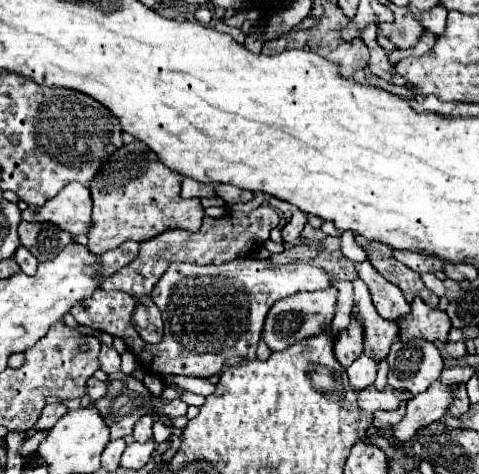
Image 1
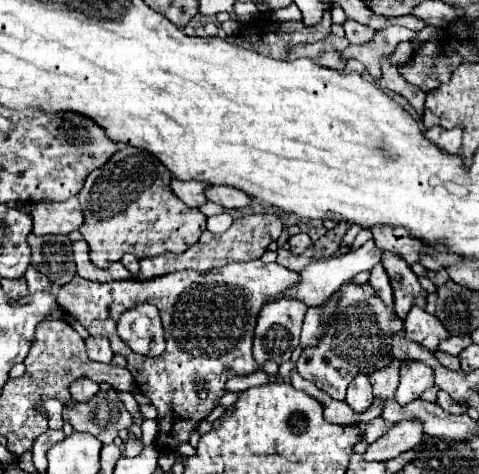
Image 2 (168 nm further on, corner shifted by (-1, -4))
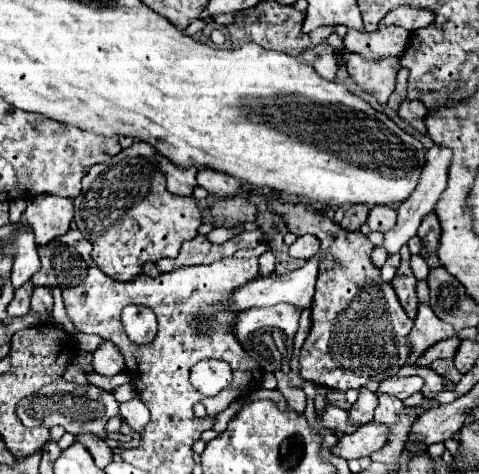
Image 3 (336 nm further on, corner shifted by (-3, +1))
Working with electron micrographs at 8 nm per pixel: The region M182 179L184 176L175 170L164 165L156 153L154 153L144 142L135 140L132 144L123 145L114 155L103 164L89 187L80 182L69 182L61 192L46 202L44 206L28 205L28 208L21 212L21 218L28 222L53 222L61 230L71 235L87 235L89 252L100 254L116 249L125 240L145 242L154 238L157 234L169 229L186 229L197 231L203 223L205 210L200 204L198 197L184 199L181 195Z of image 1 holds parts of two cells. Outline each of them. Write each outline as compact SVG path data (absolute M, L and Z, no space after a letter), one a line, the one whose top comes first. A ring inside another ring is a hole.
M141 140L121 146L89 184L93 203L91 227L87 235L89 252L109 252L125 240L145 242L169 229L200 229L205 210L198 197L182 198L182 179L182 174L164 165Z
M73 181L44 206L28 205L21 218L28 222L53 222L74 236L88 235L92 207L89 187Z

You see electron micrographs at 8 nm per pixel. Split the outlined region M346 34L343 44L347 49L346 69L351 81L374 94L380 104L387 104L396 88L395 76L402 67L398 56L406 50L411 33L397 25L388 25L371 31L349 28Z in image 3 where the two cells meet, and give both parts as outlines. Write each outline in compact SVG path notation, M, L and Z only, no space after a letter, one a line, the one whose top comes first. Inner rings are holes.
M388 25L371 31L349 28L346 34L343 44L347 52L378 60L387 56L403 55L411 33L397 25Z
M347 52L346 69L351 81L374 94L380 104L387 104L395 91L395 76L400 67L398 56L371 60L359 53Z

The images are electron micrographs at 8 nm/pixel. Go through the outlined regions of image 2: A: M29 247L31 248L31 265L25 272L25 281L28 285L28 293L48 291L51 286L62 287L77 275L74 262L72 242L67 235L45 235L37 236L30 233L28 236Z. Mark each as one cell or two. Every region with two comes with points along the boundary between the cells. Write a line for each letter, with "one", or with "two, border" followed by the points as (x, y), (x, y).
A: two, border (31, 265), (42, 274), (51, 285)

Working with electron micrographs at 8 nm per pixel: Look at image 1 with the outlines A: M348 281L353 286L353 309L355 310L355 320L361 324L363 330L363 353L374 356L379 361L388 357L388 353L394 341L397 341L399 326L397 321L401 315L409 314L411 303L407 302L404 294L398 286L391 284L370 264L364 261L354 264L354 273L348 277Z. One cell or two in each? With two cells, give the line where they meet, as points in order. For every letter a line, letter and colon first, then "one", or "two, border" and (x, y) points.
A: two, border (354, 271), (365, 284), (376, 311), (382, 317), (396, 321)

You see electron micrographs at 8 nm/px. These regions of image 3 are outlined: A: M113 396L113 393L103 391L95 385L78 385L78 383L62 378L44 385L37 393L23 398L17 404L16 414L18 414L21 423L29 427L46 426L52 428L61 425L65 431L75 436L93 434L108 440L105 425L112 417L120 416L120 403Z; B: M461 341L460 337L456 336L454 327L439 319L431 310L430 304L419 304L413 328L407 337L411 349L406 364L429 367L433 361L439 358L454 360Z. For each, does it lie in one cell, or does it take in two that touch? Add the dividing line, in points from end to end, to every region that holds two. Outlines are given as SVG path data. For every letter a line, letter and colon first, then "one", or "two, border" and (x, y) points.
A: one
B: two, border (455, 336), (441, 339), (430, 346), (416, 360), (416, 363)

